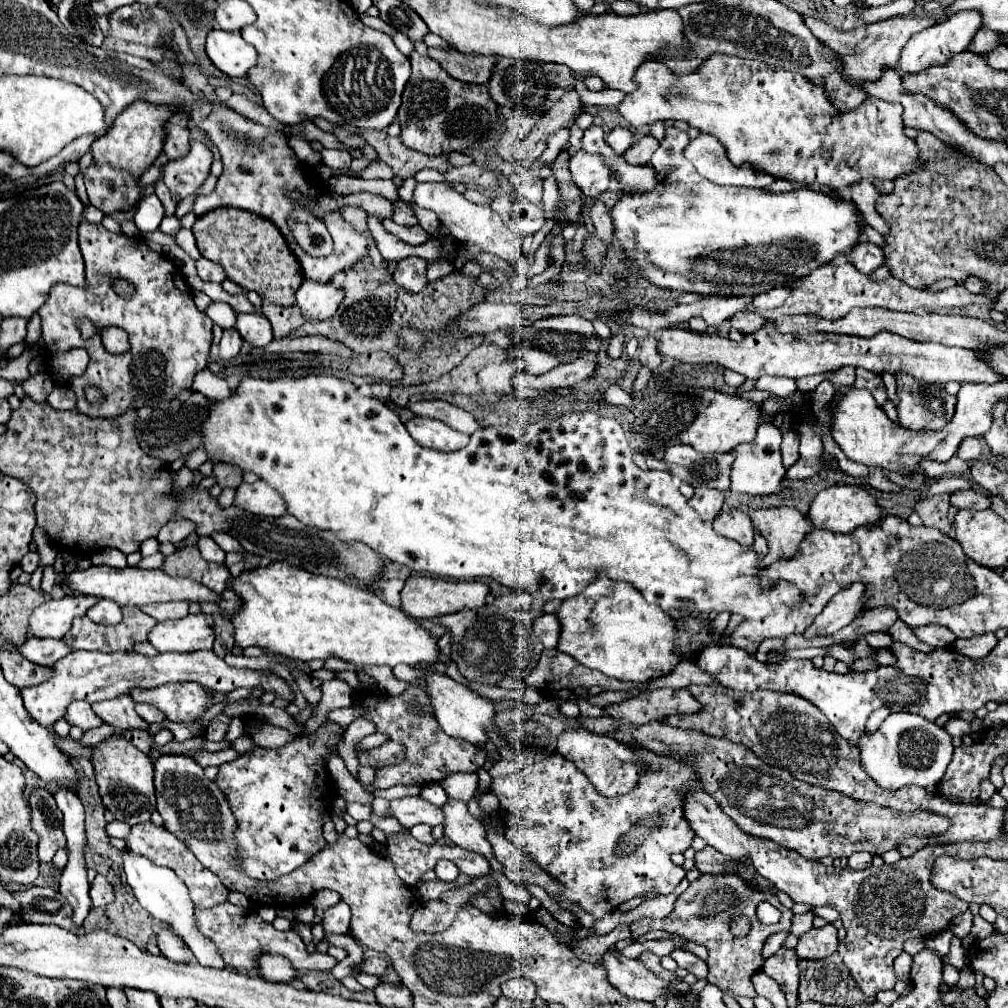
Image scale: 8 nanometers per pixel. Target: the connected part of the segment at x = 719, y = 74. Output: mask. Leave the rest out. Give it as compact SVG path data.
M714 53L700 65L696 73L682 77L672 73L662 61L646 61L636 71L634 81L640 87L628 93L620 103L620 113L630 125L644 127L664 119L688 121L690 127L698 127L700 131L718 137L734 165L752 163L774 177L786 177L802 185L820 183L844 193L846 187L862 179L894 181L894 177L916 173L916 169L924 167L916 141L904 135L900 105L886 103L876 97L866 97L864 103L860 103L856 109L840 113L840 109L828 99L822 85L812 83L800 73L764 65L764 61Z

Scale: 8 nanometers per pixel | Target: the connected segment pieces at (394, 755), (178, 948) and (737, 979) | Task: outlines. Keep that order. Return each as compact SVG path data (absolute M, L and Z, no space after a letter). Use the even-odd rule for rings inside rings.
M386 741L382 743L380 747L376 749L370 749L370 751L358 751L356 753L360 763L364 765L372 765L372 767L380 767L380 765L392 765L392 763L398 763L402 761L404 757L404 747L400 743L394 743L394 741Z
M158 931L156 943L158 943L162 955L170 961L176 961L176 963L194 963L196 961L192 957L192 951L188 949L188 945L184 945L184 941L180 937L176 937L172 931Z
M724 873L724 875L712 875L714 881L706 881L706 875L702 875L696 883L690 885L690 893L688 889L678 897L674 911L666 917L666 919L640 919L634 921L630 925L632 937L640 937L646 935L652 929L662 929L668 933L676 933L682 935L688 941L694 941L698 945L704 945L708 949L708 983L718 985L722 991L730 991L734 997L736 995L746 995L746 997L756 997L756 991L750 983L750 977L762 969L762 957L760 957L760 949L764 945L764 941L778 931L790 931L792 927L792 917L794 911L782 907L782 903L778 901L776 895L770 893L762 893L758 889L752 889L742 877L734 875L734 873ZM760 901L770 901L772 905L776 905L782 911L782 919L778 925L762 925L756 923L756 905ZM734 917L748 917L752 923L752 929L748 933L748 937L732 937L730 933L730 923Z

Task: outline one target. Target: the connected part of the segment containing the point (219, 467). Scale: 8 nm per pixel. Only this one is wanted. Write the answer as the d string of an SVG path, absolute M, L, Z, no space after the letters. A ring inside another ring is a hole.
M216 463L214 475L218 477L218 485L222 487L238 487L244 477L244 469L230 463Z

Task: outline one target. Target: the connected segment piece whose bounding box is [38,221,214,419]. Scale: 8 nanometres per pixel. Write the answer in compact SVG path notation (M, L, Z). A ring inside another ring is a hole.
M80 223L78 227L78 243L84 255L84 263L86 263L86 277L88 277L88 289L80 289L80 287L72 287L72 285L54 285L52 293L48 295L48 301L40 307L38 315L42 317L42 339L44 339L44 349L46 353L52 355L60 355L66 353L70 349L76 347L86 347L86 339L82 339L78 323L82 319L92 321L92 325L96 327L96 335L90 337L90 365L86 369L84 375L78 377L70 377L70 389L76 393L76 409L84 415L90 417L102 417L102 419L110 419L116 417L128 409L142 409L142 407L154 407L164 403L164 401L172 401L172 397L178 397L182 391L192 387L194 375L206 367L206 359L208 359L208 351L212 345L212 319L198 311L194 305L194 297L190 289L180 289L180 287L188 287L186 279L182 277L178 265L152 251L148 247L148 243L144 241L144 237L126 237L126 235L116 235L110 233L108 229L104 229L104 225L94 225L94 223ZM112 279L128 279L130 283L134 283L136 287L136 295L132 299L120 297L112 291L110 283ZM106 327L120 327L130 335L130 351L122 353L122 355L112 355L106 351L104 343L102 343L102 329ZM86 385L98 385L108 397L102 405L92 405L84 399L84 387Z

